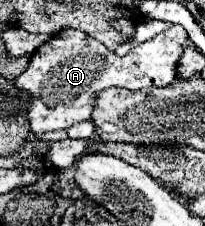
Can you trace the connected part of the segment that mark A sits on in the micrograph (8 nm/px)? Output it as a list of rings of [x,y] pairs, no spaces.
[[[170,25],[166,31],[154,35],[152,39],[134,45],[128,55],[118,57],[114,51],[106,49],[100,41],[78,29],[62,29],[40,49],[34,51],[28,69],[16,77],[16,87],[28,89],[32,101],[42,101],[44,113],[40,121],[40,133],[68,129],[78,121],[90,119],[96,97],[108,87],[144,89],[144,87],[164,87],[170,85],[178,75],[178,61],[184,53],[184,43],[188,35],[184,27]]]

